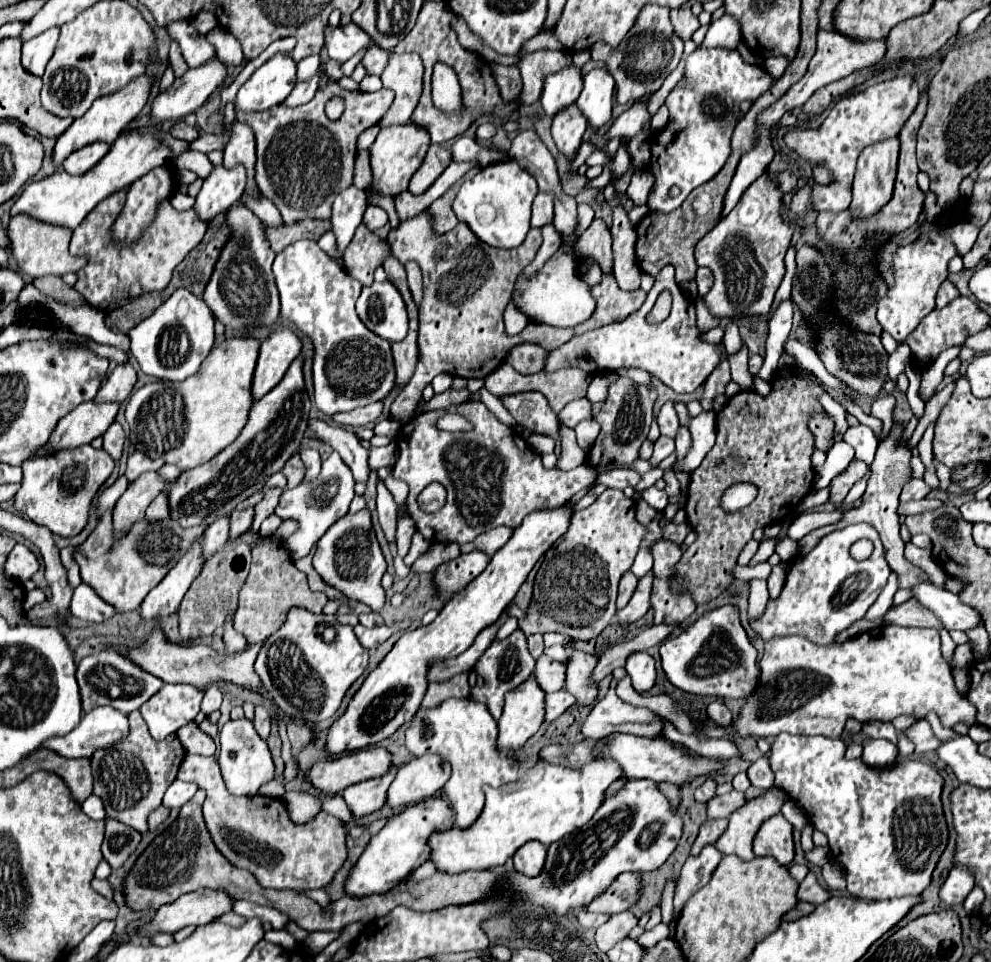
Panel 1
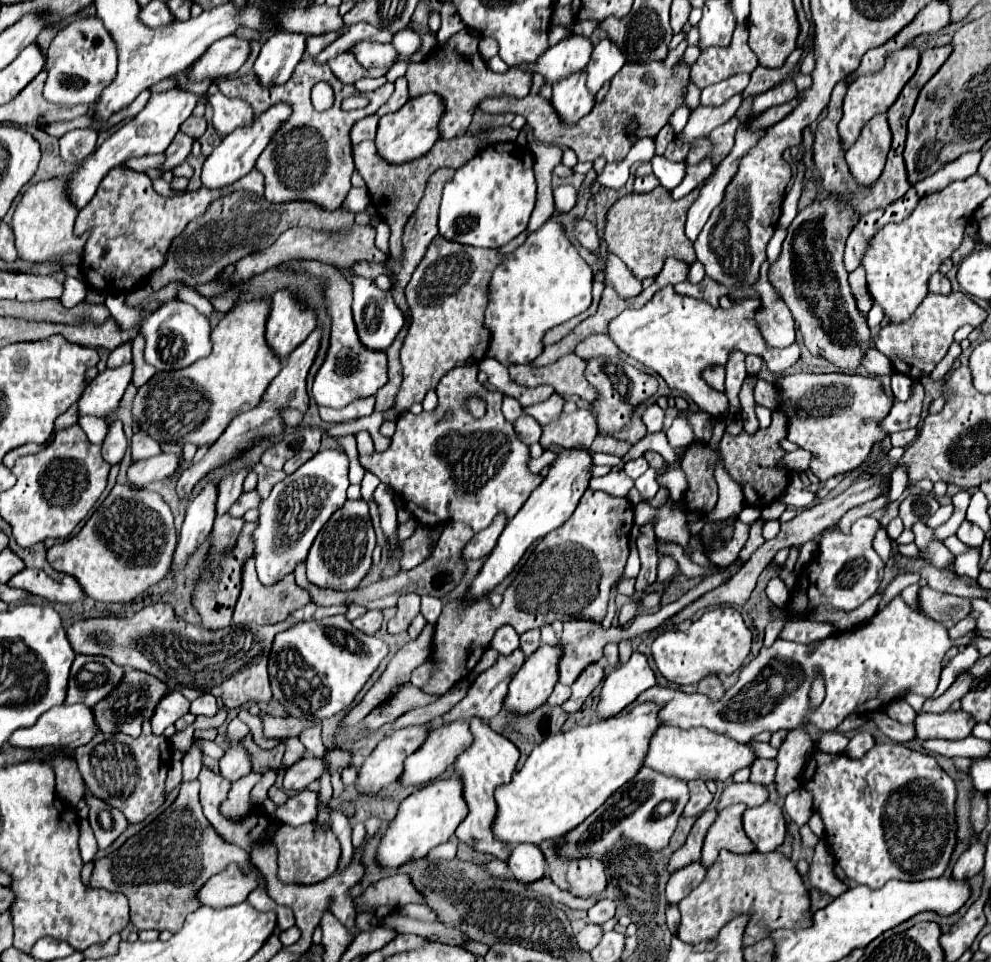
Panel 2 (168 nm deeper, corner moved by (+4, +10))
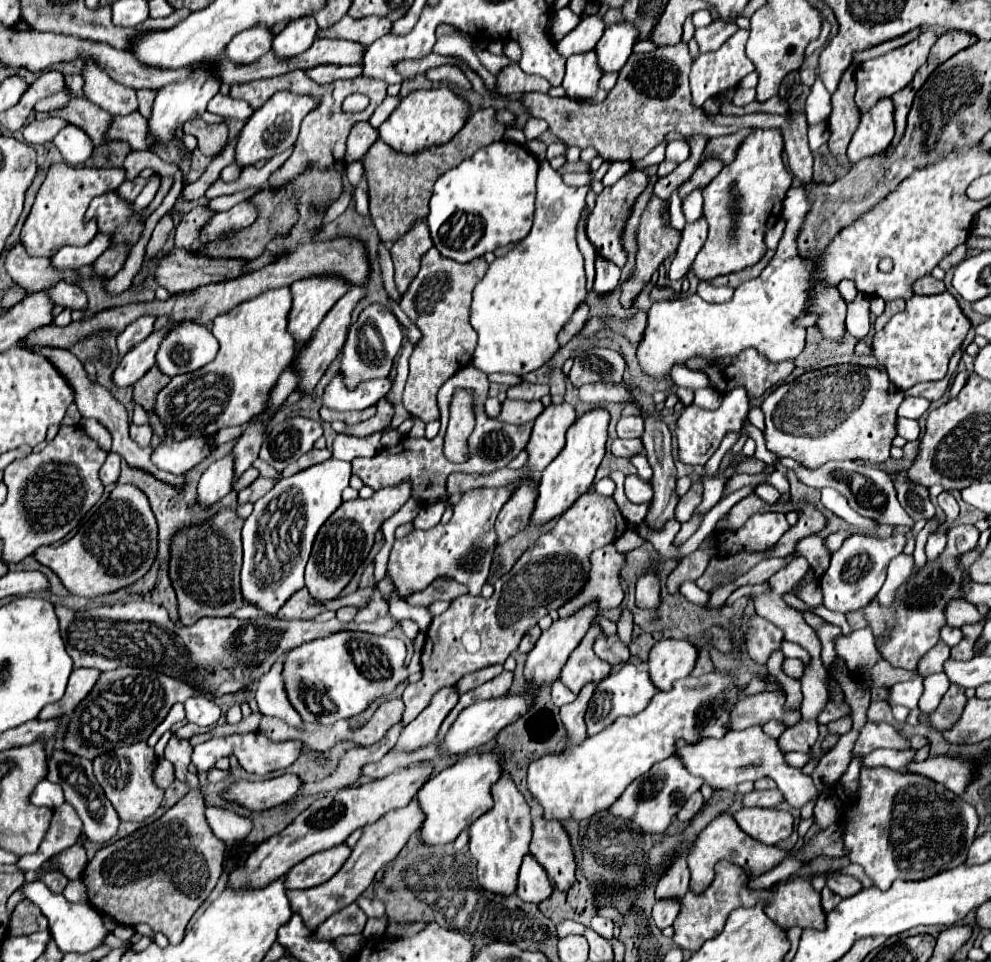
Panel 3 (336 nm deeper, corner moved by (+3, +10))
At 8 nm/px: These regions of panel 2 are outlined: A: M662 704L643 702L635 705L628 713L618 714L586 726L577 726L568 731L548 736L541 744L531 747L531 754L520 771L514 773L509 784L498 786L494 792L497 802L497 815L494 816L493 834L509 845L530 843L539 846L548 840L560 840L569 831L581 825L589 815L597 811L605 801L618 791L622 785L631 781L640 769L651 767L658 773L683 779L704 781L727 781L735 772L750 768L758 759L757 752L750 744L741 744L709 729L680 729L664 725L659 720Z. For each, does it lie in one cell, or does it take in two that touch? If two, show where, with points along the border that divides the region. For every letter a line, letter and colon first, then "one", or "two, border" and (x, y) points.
A: two, border (662, 725), (651, 735), (647, 752), (643, 759), (644, 765)

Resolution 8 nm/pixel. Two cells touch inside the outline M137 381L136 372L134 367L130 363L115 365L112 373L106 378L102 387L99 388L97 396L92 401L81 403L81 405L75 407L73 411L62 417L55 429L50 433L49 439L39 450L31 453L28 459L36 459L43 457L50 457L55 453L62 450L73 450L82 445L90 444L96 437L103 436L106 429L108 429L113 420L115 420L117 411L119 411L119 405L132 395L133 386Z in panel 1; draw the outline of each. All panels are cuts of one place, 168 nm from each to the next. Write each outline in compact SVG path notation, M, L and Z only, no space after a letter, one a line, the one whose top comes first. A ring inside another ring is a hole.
M130 363L115 365L112 373L106 378L92 401L119 402L121 404L132 395L136 381L136 372Z
M87 401L62 417L49 439L28 459L50 457L62 450L73 450L90 444L96 437L103 436L119 411L119 402Z

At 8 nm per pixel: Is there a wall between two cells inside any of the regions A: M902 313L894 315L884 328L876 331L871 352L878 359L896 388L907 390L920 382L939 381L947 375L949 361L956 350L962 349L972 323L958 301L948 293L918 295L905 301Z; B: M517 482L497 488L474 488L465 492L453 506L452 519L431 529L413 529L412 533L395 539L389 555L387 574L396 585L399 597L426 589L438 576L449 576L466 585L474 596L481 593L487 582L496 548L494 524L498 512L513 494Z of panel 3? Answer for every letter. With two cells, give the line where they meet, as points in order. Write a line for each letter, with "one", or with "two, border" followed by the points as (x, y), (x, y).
A: one
B: one

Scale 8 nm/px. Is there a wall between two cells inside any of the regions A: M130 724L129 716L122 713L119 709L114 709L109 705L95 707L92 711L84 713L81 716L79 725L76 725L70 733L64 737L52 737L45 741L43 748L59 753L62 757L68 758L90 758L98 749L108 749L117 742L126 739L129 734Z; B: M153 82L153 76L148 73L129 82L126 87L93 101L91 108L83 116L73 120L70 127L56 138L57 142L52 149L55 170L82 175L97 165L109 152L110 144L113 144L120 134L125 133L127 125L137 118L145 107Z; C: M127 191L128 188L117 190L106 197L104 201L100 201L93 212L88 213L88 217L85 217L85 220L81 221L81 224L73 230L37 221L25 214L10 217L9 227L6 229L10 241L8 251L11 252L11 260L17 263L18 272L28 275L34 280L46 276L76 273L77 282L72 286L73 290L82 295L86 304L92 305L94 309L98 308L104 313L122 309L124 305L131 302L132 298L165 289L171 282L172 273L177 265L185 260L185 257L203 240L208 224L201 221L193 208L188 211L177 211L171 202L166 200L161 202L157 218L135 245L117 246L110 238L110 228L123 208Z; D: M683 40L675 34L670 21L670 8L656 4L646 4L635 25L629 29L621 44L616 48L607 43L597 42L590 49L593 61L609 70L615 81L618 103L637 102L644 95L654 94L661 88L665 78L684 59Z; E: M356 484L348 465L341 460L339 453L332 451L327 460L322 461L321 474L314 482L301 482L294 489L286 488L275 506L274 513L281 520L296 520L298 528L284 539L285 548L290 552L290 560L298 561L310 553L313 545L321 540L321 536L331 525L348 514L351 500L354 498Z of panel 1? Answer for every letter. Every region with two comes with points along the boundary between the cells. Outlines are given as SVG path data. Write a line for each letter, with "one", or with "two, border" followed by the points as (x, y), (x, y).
A: one
B: two, border (109, 144), (97, 139), (78, 148), (62, 163), (62, 169)
C: two, border (72, 230), (68, 249), (76, 256), (83, 256), (85, 258), (85, 263), (75, 272)
D: one
E: one

